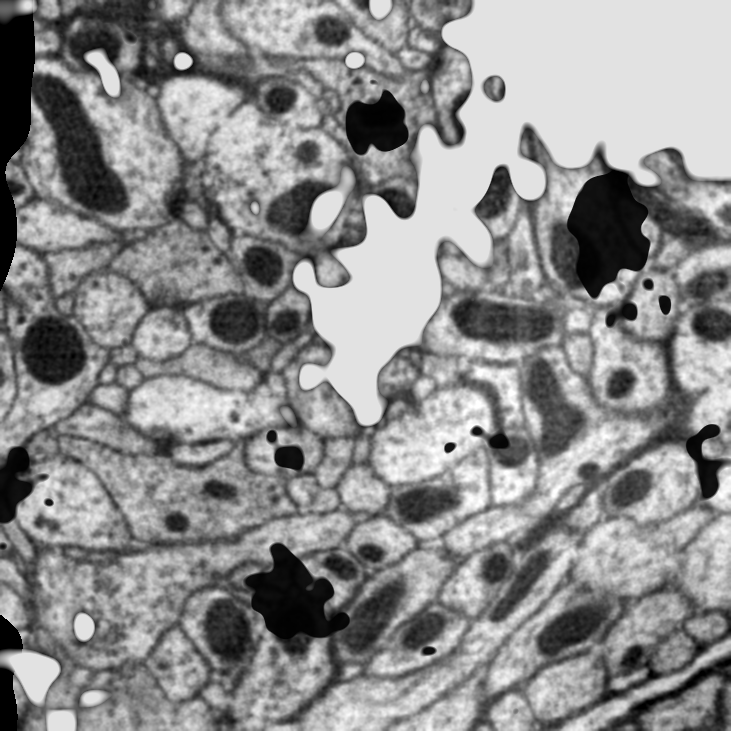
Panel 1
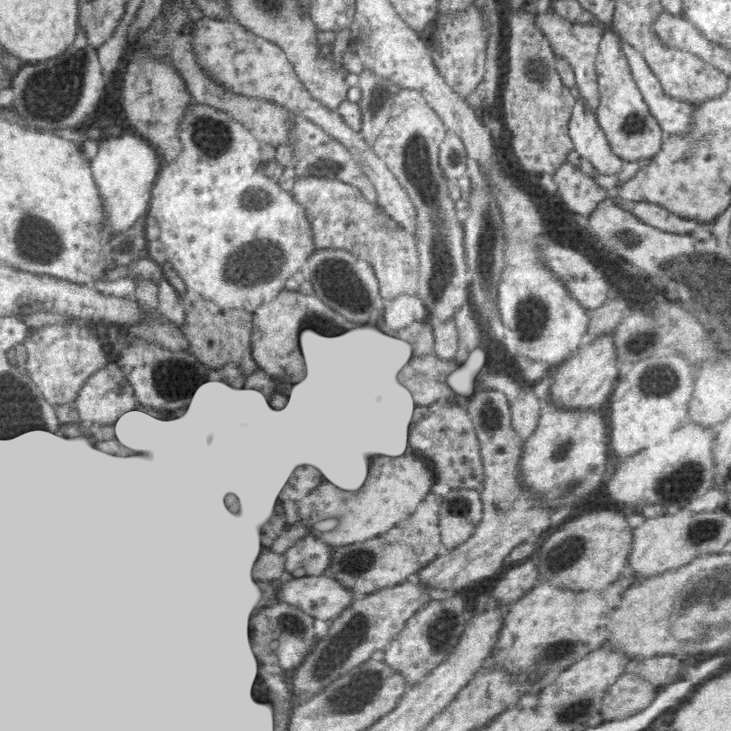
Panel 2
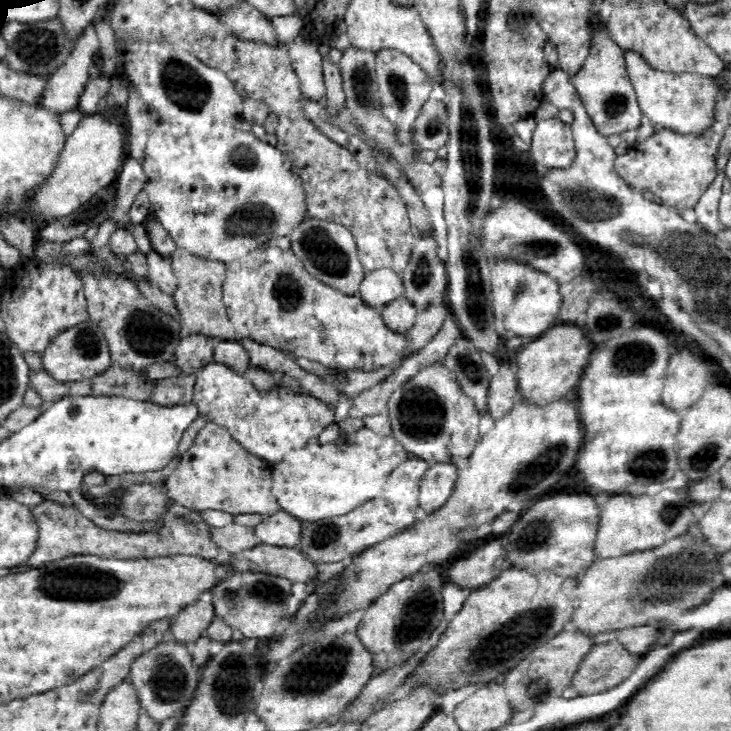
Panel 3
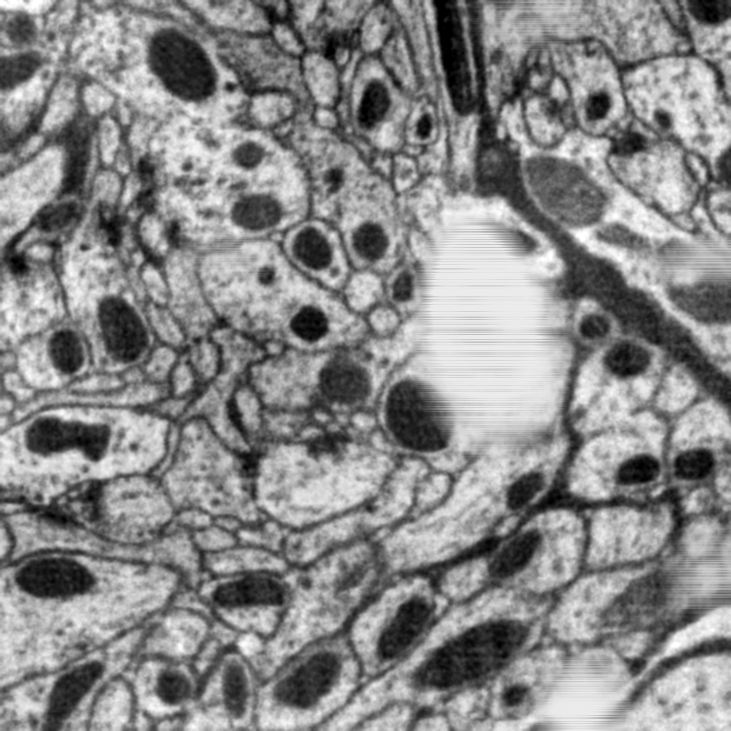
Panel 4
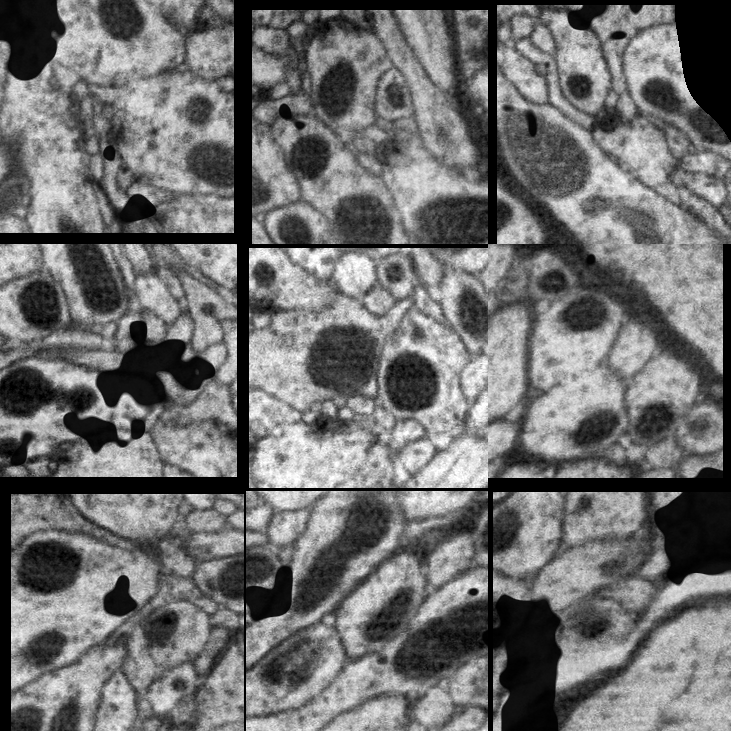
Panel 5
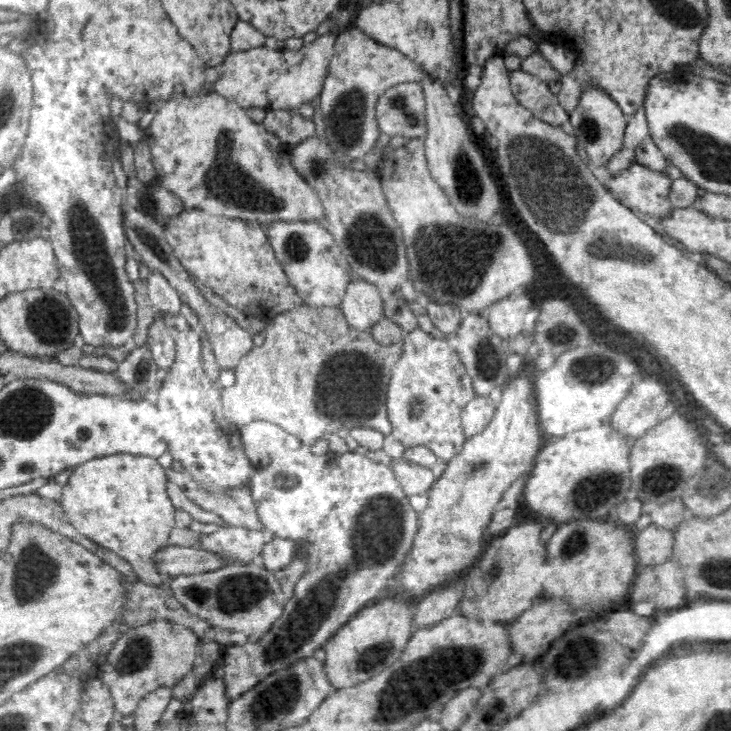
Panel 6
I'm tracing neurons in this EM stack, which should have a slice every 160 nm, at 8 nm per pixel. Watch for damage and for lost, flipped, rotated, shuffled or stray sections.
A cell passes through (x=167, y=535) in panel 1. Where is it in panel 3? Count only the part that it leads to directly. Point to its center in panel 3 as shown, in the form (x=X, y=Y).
(x=63, y=532)

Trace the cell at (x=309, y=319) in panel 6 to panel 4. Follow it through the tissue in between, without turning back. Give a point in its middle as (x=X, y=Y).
(x=293, y=381)

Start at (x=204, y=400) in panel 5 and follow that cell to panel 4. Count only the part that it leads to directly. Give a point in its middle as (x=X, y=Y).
(x=217, y=403)

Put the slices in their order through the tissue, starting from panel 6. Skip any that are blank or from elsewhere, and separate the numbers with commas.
6, 5, 4, 3, 2, 1

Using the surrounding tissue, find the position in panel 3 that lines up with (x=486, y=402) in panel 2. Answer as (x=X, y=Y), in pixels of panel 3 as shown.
(x=472, y=372)

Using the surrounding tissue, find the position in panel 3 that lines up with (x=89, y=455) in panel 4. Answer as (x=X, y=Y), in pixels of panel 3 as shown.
(x=95, y=443)

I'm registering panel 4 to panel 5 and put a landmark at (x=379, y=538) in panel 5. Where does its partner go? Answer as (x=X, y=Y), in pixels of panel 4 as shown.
(x=383, y=567)

